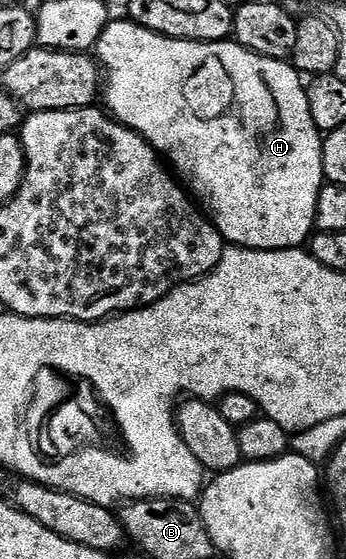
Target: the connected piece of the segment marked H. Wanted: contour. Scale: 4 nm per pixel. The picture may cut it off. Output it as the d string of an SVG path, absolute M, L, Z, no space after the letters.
M130 18L122 19L112 19L108 23L107 29L101 34L98 44L93 49L94 55L105 73L106 111L120 124L124 124L126 128L132 128L137 135L146 138L148 144L159 153L160 157L172 169L176 168L174 171L177 173L178 179L184 185L189 186L190 195L198 201L202 211L206 213L228 245L240 248L260 248L262 252L306 245L309 237L316 231L317 198L325 181L323 179L323 136L313 122L313 114L309 114L309 98L304 77L296 72L288 61L265 58L234 42L174 40L148 28L142 28L140 24Z

